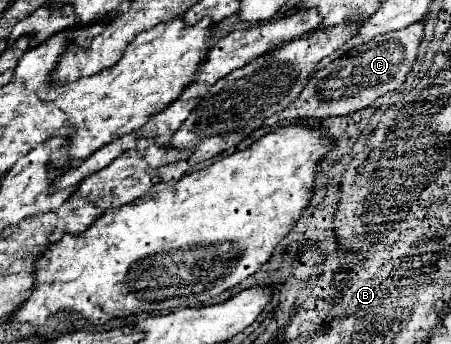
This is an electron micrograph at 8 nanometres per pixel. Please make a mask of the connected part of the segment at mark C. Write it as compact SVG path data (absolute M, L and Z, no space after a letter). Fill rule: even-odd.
M417 21L401 31L391 31L385 35L379 35L371 39L369 43L363 43L359 47L349 49L335 61L331 61L327 67L317 71L307 87L301 91L299 99L283 109L281 113L269 117L265 123L281 123L289 119L307 119L307 117L317 117L317 119L327 119L327 117L337 117L337 115L349 115L359 109L369 107L377 97L397 91L403 81L407 79L409 71L413 69L413 63L417 61L419 55L419 43L425 35L425 21ZM351 63L359 63L359 75L355 69L351 69Z

